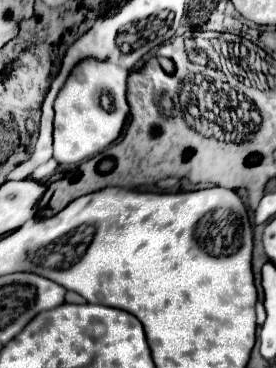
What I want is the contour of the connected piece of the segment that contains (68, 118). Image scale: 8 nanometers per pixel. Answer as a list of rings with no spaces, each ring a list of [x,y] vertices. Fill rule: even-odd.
[[[84,60],[72,70],[54,102],[54,160],[58,164],[80,164],[84,160],[90,160],[118,138],[128,114],[122,82],[126,78],[128,70],[96,60]],[[106,82],[112,82],[112,110],[106,110],[100,100],[102,94],[108,92]]]

